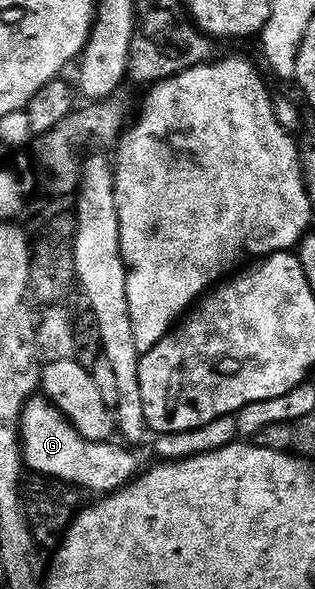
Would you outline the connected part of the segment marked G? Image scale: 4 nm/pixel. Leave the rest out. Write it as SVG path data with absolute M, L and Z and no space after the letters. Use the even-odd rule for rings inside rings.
M33 396L22 412L19 436L22 439L23 465L35 475L59 480L84 491L109 494L126 487L140 472L137 458L127 447L109 441L84 439L74 425L44 396Z

